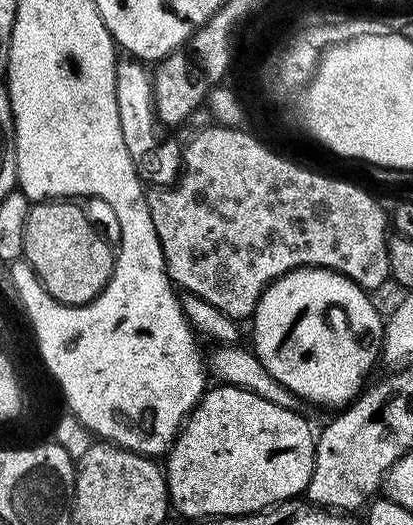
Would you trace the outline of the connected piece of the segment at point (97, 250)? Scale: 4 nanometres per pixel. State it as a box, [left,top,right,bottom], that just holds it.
[24,200,115,306]

